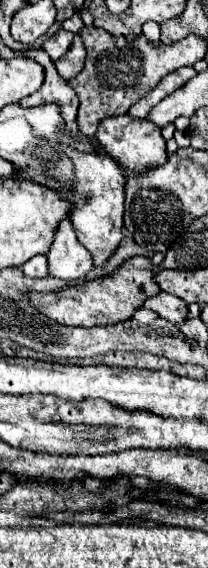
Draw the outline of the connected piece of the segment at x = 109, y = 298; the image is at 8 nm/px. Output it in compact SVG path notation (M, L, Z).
M134 256L134 258L128 258L126 262L122 262L110 276L88 280L88 282L82 282L76 286L66 286L62 290L48 292L48 294L30 292L28 300L40 314L48 316L50 320L54 320L58 324L66 324L66 326L118 324L118 322L132 318L134 310L138 310L146 298L156 296L160 292L160 288L152 280L154 272L158 272L158 270L160 270L160 266L154 268L154 264L150 264L150 258Z

